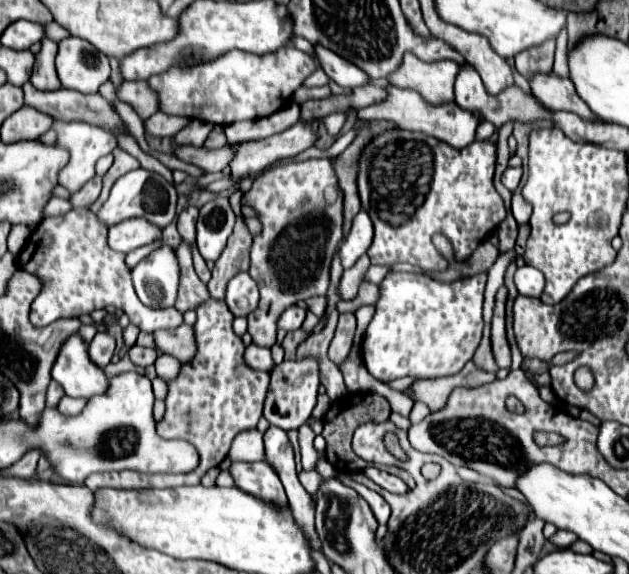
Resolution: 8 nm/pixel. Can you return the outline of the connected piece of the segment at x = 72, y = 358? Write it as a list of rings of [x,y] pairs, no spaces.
[[[79,333],[67,337],[67,341],[61,345],[51,369],[51,377],[69,397],[91,399],[95,395],[107,393],[109,389],[109,377],[89,359],[87,343]]]

